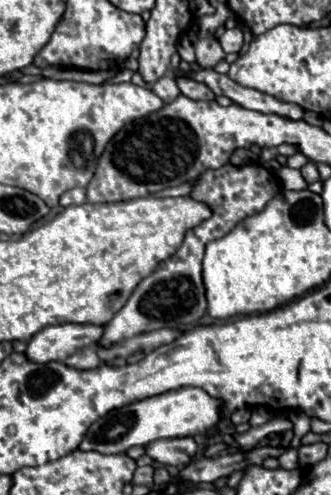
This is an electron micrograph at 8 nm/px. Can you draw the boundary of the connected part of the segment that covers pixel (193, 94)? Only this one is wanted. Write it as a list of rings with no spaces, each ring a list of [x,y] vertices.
[[[177,78],[177,84],[181,94],[185,94],[191,100],[215,100],[215,94],[205,84],[199,84],[189,78]]]

